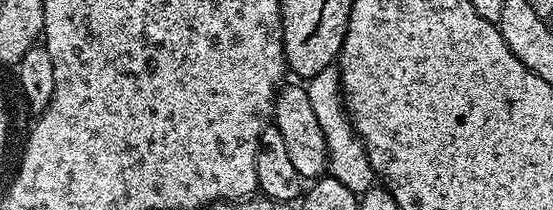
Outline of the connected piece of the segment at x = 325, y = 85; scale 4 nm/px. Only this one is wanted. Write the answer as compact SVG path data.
M336 71L320 72L308 77L307 87L311 98L311 107L315 109L315 119L323 130L323 138L327 138L327 154L329 155L328 175L343 182L348 190L360 194L374 187L373 167L367 158L367 150L357 136L353 123L349 120L349 112L345 109L345 98L341 91L341 78Z

